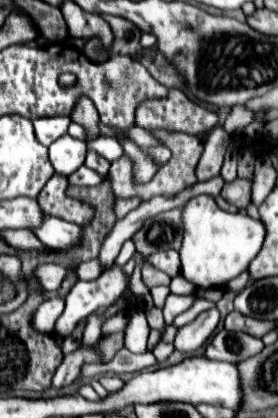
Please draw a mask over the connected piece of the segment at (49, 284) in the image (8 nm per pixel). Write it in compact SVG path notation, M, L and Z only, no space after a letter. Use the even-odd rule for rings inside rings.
M48 263L48 265L40 265L34 269L34 277L38 279L42 291L54 293L60 289L64 277L66 277L66 269L58 263Z

